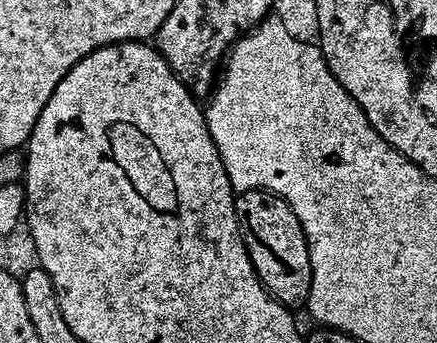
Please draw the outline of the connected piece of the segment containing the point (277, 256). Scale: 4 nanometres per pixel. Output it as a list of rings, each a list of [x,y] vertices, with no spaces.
[[[259,188],[240,193],[233,205],[245,249],[255,266],[257,277],[261,279],[261,285],[286,308],[297,310],[300,304],[302,307],[308,301],[311,290],[311,258],[303,226],[299,218],[295,218],[291,206],[274,192],[262,192]]]

